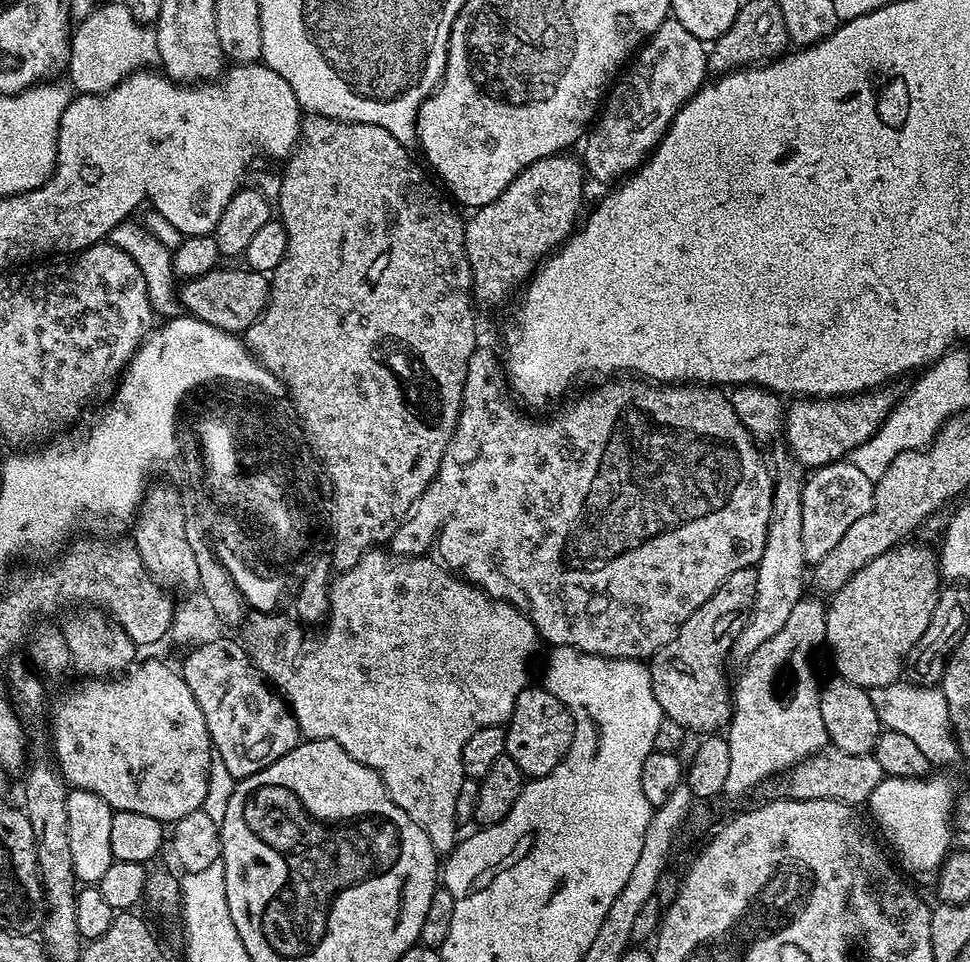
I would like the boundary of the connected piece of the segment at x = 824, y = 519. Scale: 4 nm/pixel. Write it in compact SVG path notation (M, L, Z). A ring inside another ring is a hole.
M833 462L817 468L803 481L802 504L802 551L805 565L814 566L830 554L830 550L842 534L872 508L874 482L850 462Z

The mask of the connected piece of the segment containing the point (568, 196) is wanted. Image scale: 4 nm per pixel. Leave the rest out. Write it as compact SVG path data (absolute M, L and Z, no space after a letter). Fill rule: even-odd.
M572 154L547 156L526 166L516 175L514 182L510 182L510 186L506 186L506 190L502 190L502 194L494 198L494 202L475 209L469 215L472 217L467 217L464 225L464 253L470 262L472 295L477 305L498 307L516 287L517 291L532 279L532 273L541 261L553 250L559 249L577 227L578 217L581 215L580 203L584 200L586 173L583 163L577 157L575 160L568 155Z

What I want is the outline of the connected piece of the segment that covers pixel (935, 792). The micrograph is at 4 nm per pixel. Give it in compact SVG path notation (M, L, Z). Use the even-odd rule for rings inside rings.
M929 774L915 780L914 778L884 776L878 782L878 786L875 787L874 792L870 794L866 808L872 811L872 816L876 819L877 826L884 831L884 836L888 839L889 844L887 844L887 847L889 849L892 847L896 851L897 857L895 856L895 859L905 873L917 872L920 876L926 875L927 872L932 872L931 874L939 873L940 865L943 864L944 859L948 857L950 851L950 845L948 845L948 824L950 828L950 813L954 808L952 784L946 777Z

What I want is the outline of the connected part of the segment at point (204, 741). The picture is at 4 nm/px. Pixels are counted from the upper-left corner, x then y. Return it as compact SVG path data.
M148 660L144 665L133 667L125 680L117 679L115 682L105 682L100 678L84 678L68 692L68 704L56 704L52 708L52 748L56 751L55 767L66 785L73 789L98 794L98 798L106 801L117 812L133 812L134 814L147 814L161 822L175 822L186 818L186 814L199 812L205 807L204 799L208 796L208 779L212 776L212 760L214 764L214 749L212 739L206 726L206 718L194 702L194 694L190 694L190 686L186 686L183 675L179 671L171 672L160 660Z

